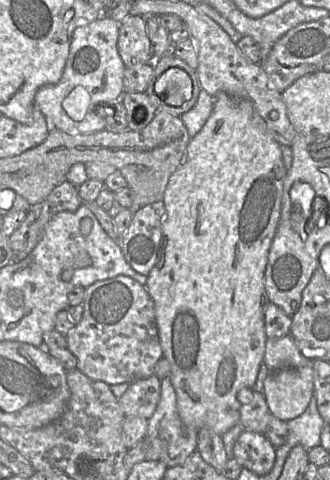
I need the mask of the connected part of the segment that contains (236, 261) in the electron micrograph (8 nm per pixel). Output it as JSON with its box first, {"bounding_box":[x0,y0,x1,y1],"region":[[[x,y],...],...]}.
{"bounding_box":[146,93,287,436],"region":[[[219,93],[214,97],[210,117],[202,129],[190,139],[183,162],[169,178],[163,196],[166,215],[162,223],[157,261],[147,275],[146,289],[154,301],[160,344],[163,357],[170,364],[169,377],[176,392],[178,414],[183,424],[189,429],[199,431],[207,427],[222,436],[239,423],[242,404],[238,400],[238,392],[246,387],[253,389],[255,386],[260,365],[264,361],[267,341],[264,314],[266,305],[270,301],[265,290],[264,275],[268,253],[280,219],[283,185],[287,172],[282,158],[281,145],[268,132],[264,120],[255,112],[251,102],[235,99],[226,93]]]}

